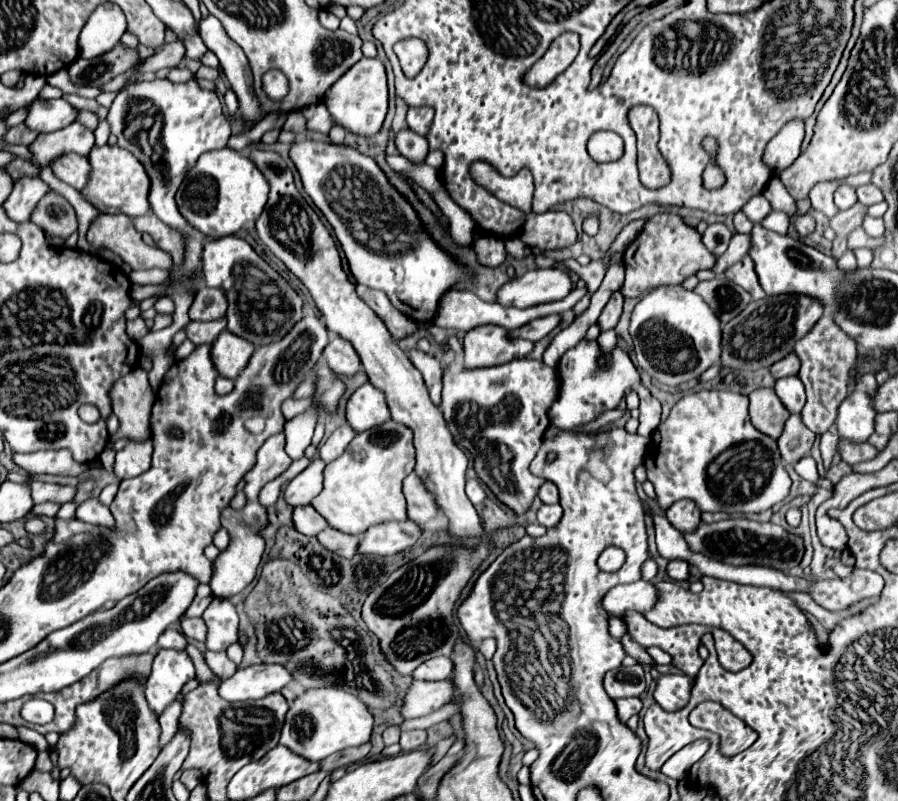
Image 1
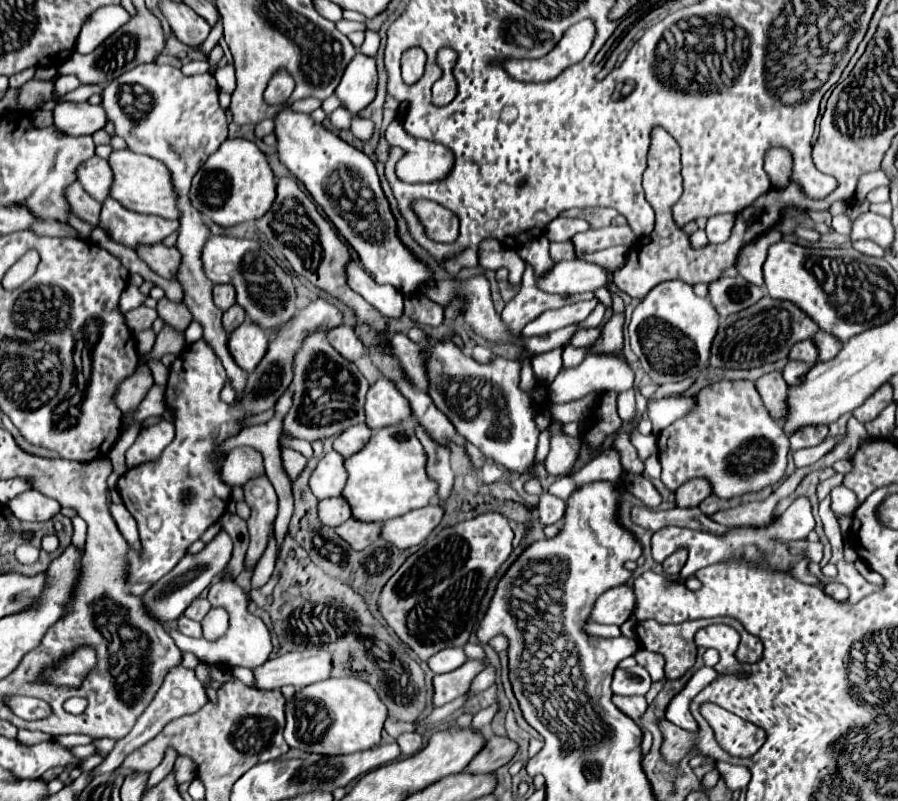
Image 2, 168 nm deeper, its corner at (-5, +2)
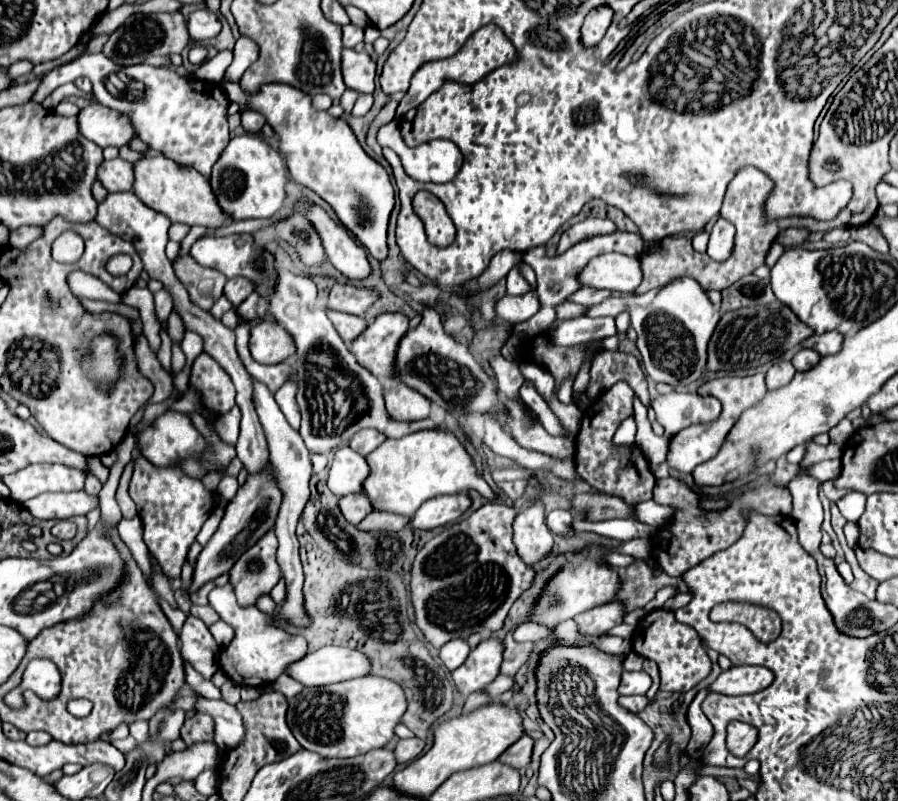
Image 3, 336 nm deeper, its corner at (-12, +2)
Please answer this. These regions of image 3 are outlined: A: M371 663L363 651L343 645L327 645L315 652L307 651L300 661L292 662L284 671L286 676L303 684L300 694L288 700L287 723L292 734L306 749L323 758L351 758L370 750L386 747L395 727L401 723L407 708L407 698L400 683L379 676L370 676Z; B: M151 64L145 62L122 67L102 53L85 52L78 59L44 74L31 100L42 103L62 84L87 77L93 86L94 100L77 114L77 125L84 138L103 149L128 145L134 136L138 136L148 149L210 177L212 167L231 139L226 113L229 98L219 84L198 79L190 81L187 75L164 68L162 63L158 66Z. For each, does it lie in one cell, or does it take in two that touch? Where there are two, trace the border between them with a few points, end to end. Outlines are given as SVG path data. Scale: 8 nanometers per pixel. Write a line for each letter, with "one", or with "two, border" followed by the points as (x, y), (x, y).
A: two, border (369, 673), (330, 684), (304, 687)
B: two, border (94, 101), (123, 113), (134, 129), (135, 135)

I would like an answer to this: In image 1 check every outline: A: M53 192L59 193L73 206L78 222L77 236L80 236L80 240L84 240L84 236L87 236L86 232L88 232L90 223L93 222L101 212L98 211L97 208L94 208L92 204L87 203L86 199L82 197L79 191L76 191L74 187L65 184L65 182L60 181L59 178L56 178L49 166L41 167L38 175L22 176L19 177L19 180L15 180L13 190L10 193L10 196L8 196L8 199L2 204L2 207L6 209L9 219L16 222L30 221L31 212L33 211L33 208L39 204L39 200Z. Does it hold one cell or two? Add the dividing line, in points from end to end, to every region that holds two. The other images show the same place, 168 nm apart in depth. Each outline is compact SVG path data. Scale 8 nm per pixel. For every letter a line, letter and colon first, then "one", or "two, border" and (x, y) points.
A: two, border (38, 174), (46, 183), (54, 191)

